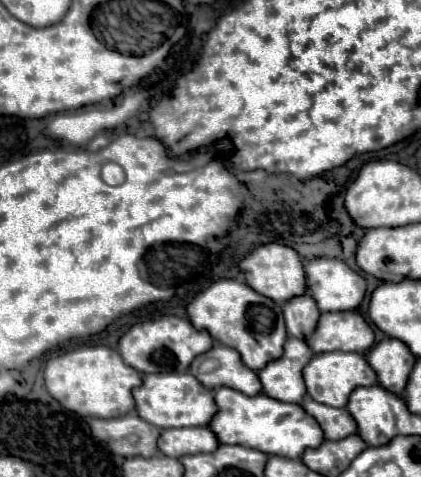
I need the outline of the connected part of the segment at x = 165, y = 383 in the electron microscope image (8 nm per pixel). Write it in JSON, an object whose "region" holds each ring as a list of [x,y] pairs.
{"region":[[[171,372],[171,374],[145,374],[143,376],[143,384],[133,390],[133,398],[135,398],[135,410],[137,414],[157,426],[157,428],[173,428],[173,426],[207,426],[211,416],[217,412],[215,402],[213,402],[213,394],[203,388],[195,376],[191,374],[179,374],[179,372]]]}

